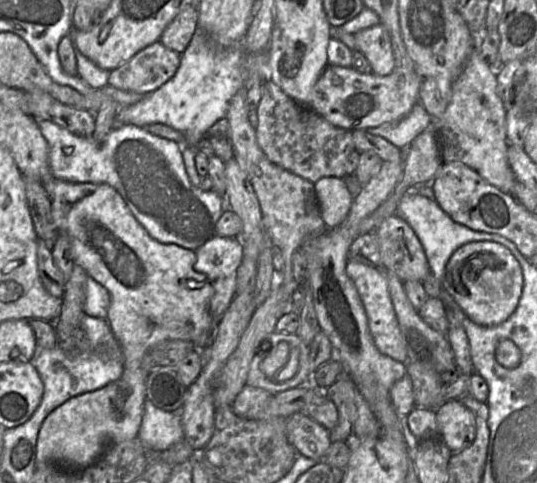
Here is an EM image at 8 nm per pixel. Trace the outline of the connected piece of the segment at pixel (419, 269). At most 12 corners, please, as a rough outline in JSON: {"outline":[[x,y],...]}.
{"outline":[[395,214],[375,229],[383,268],[423,282],[430,267],[411,226]]}

